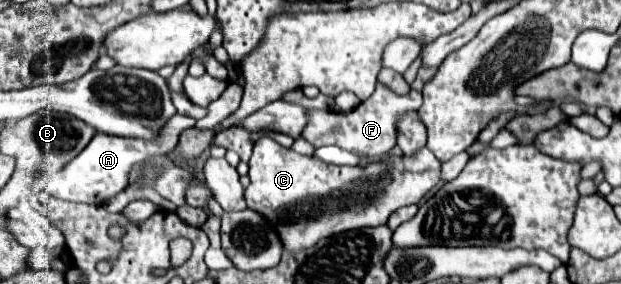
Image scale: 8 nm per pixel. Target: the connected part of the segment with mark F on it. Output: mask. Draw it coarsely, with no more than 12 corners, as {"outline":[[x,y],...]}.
{"outline":[[377,82],[355,110],[305,110],[301,138],[363,158],[397,144],[399,114],[421,92],[395,94]]}

